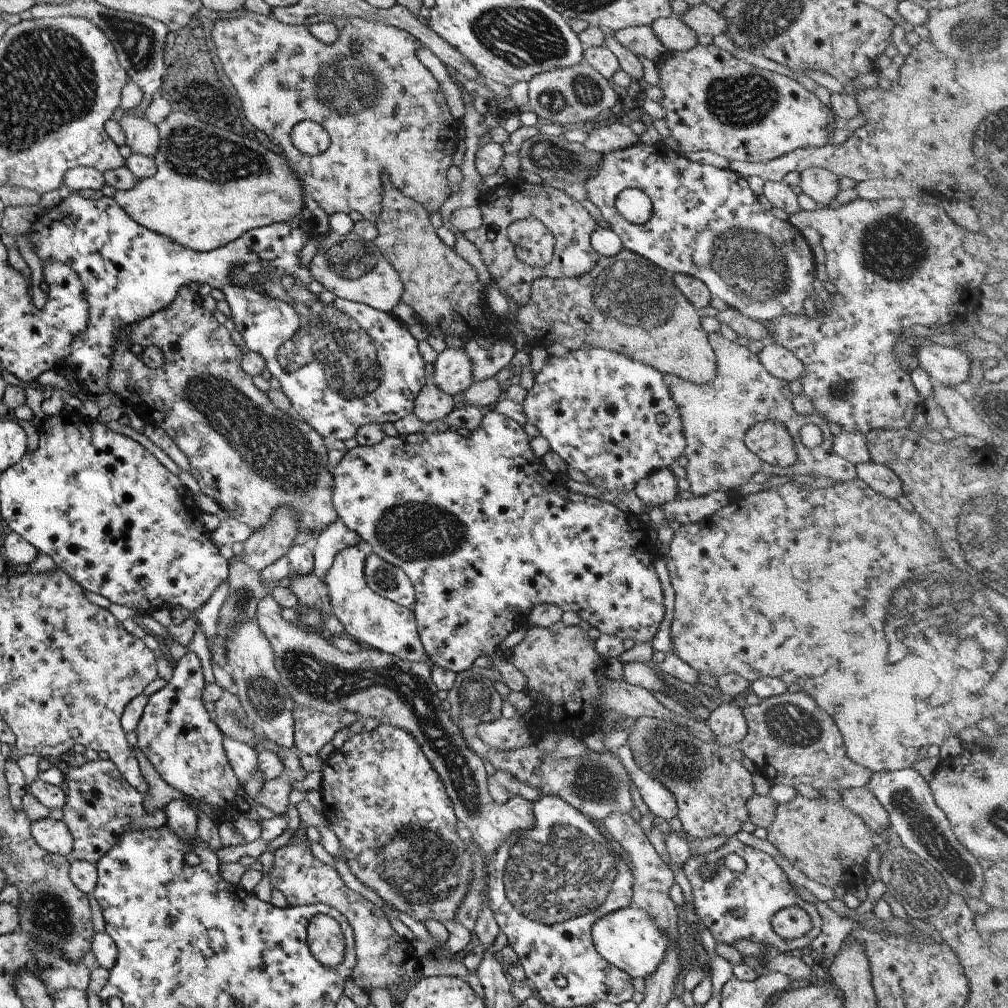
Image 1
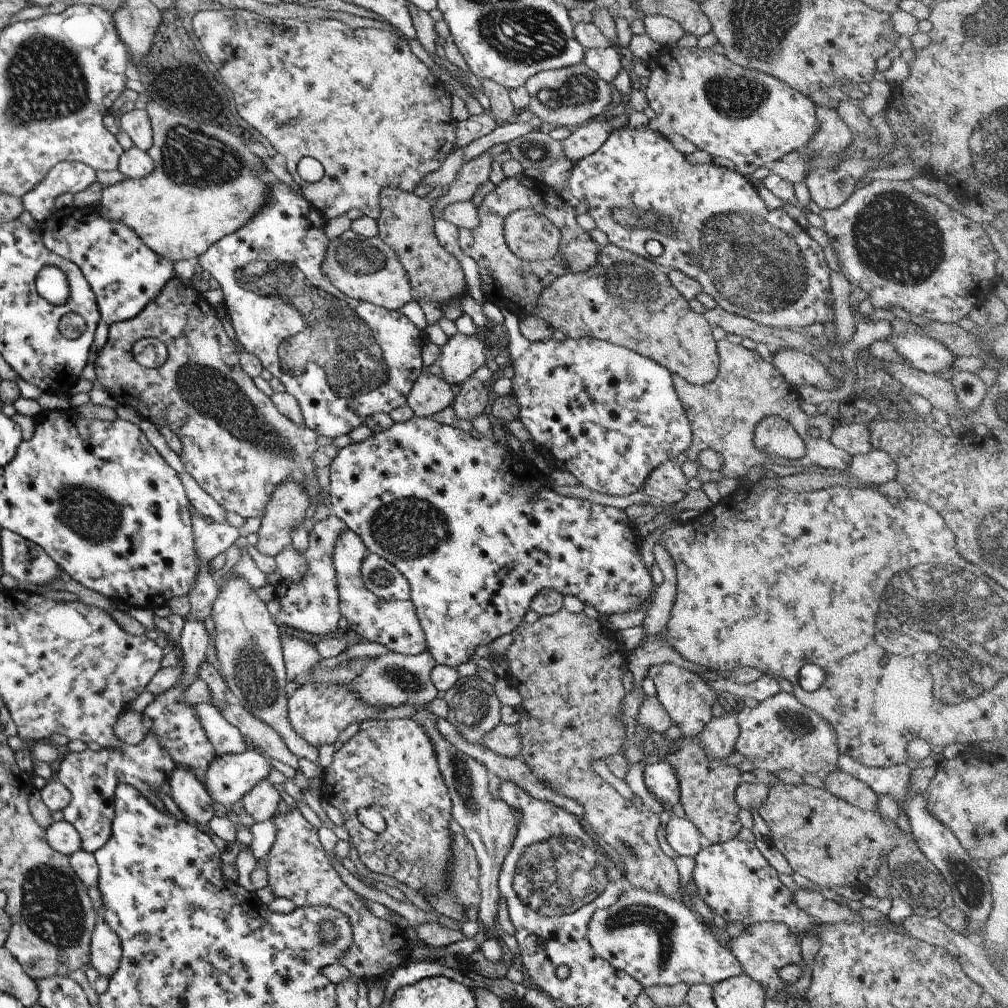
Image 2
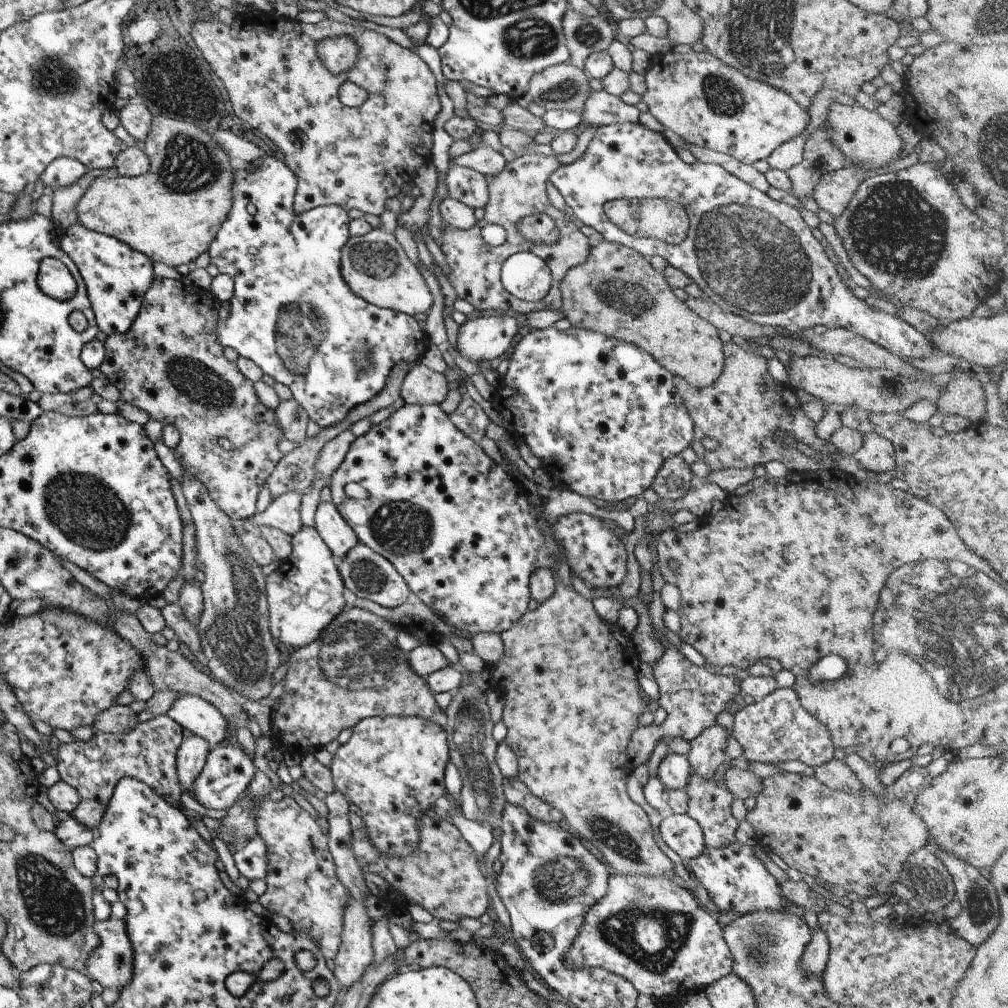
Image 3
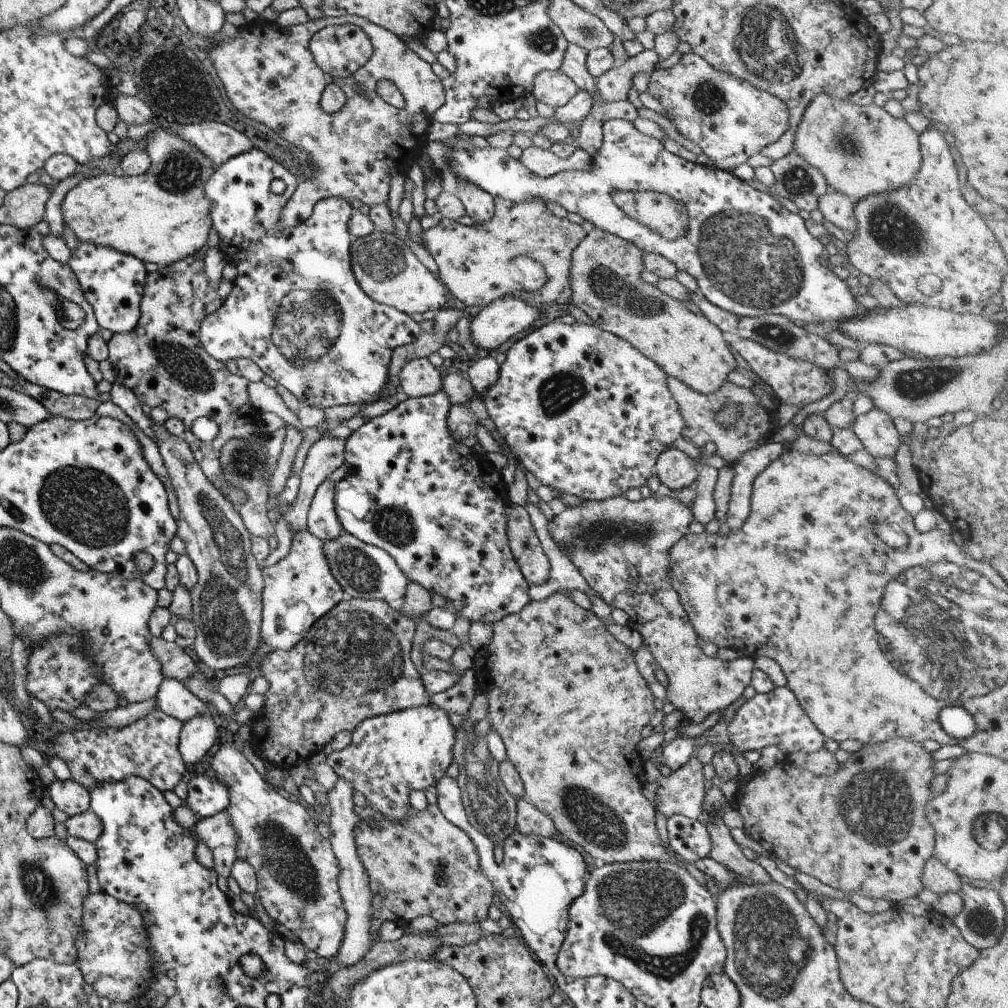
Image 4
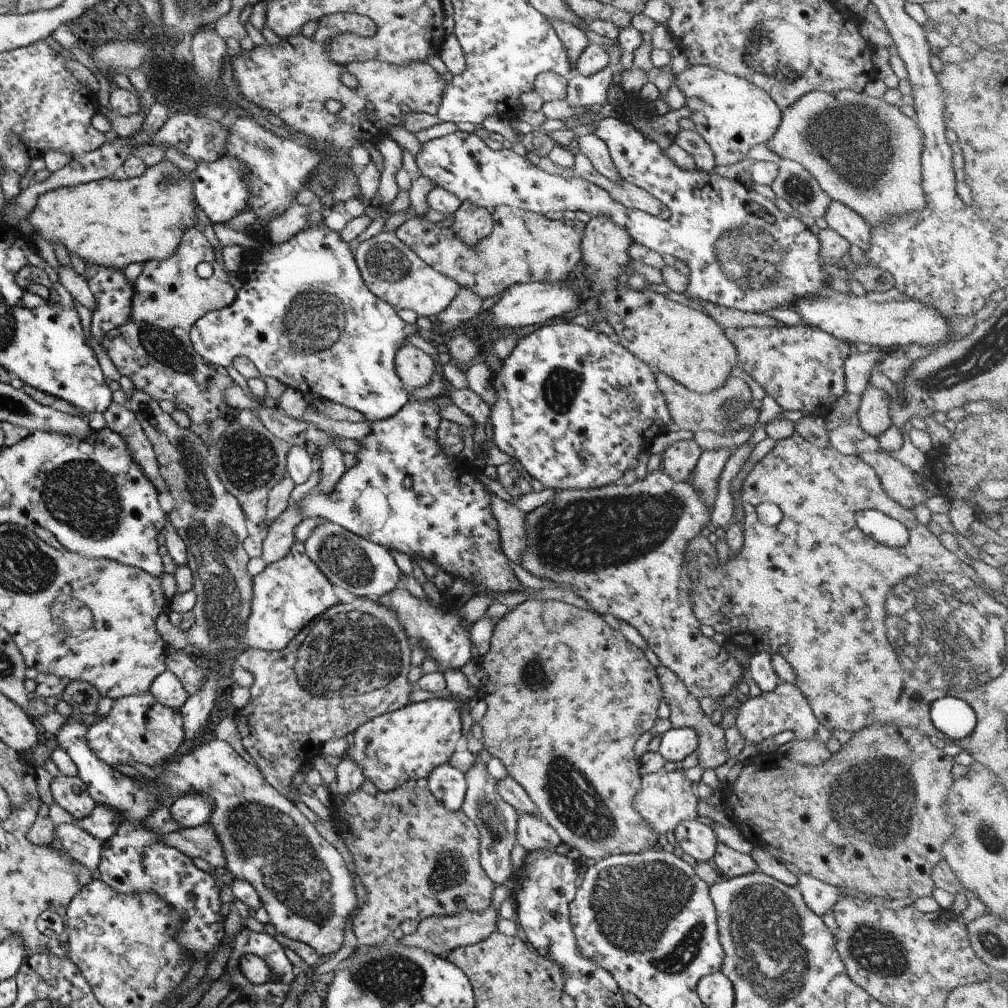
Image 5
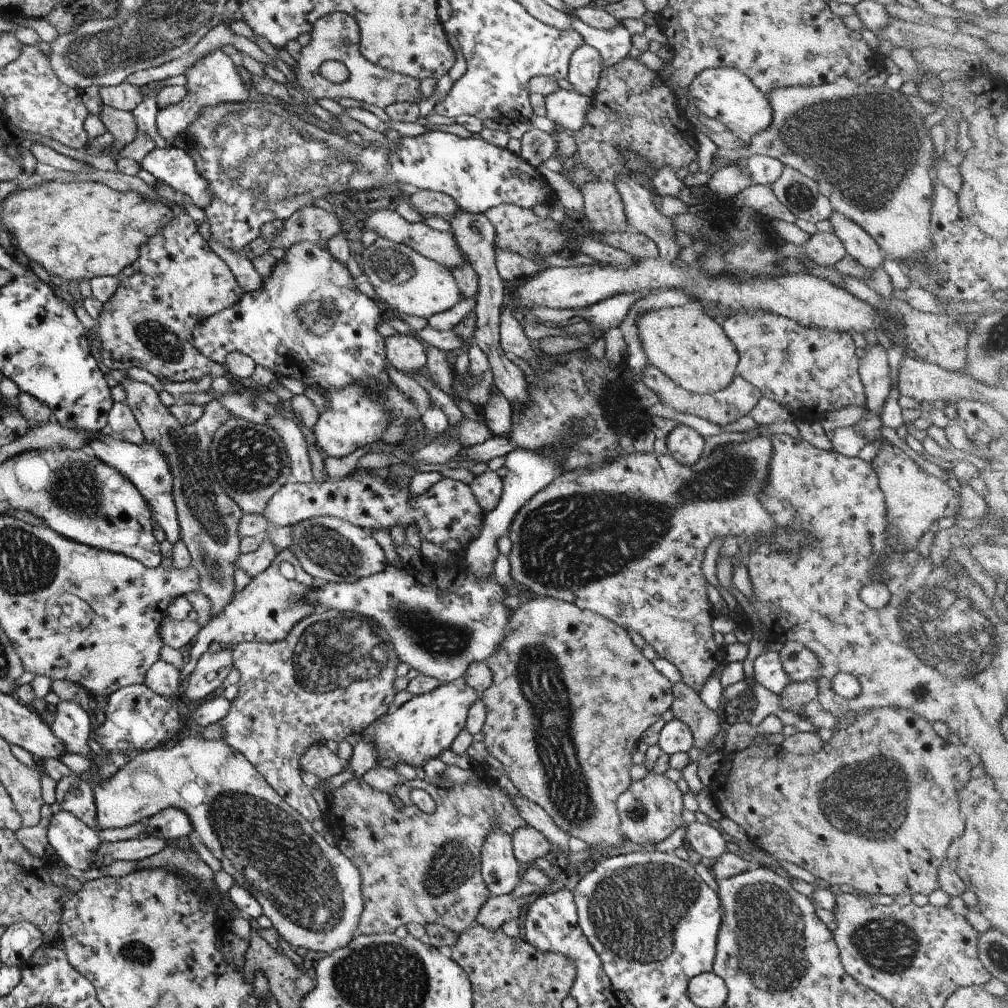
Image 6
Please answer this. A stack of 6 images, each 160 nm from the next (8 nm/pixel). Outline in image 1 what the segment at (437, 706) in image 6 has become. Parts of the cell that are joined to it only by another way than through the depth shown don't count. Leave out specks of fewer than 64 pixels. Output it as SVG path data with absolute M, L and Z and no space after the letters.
M379 724L371 731L363 730L359 734L349 736L339 749L333 749L332 753L322 761L320 772L319 792L320 800L322 801L322 816L325 818L327 826L337 837L338 845L341 849L341 859L345 861L350 873L365 888L373 890L385 904L390 904L395 908L395 911L405 913L420 923L423 923L424 920L437 920L437 922L443 924L453 919L457 907L469 888L473 865L471 865L471 858L466 850L465 841L460 840L457 836L456 830L460 824L454 815L452 802L449 800L438 774L431 768L429 761L421 752L415 739L404 730Z

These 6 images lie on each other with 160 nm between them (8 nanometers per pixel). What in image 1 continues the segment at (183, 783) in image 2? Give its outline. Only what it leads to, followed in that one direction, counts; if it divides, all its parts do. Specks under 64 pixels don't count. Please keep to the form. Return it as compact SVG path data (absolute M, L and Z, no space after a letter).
M179 798L168 802L161 810L165 816L165 826L184 843L195 841L195 824L197 824L197 816L190 806L195 803Z

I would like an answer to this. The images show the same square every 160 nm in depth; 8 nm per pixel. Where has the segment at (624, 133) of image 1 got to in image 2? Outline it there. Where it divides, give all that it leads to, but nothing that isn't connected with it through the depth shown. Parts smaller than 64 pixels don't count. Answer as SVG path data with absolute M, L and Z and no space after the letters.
M593 120L585 126L579 126L561 141L564 156L574 163L593 154L615 128L615 124L609 125L607 120Z

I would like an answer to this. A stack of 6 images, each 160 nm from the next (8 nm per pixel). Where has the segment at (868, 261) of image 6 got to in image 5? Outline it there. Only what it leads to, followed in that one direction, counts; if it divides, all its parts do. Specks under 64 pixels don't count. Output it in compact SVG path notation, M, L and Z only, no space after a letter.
M831 200L827 205L824 220L827 226L842 236L851 246L864 251L868 247L869 225L847 206Z

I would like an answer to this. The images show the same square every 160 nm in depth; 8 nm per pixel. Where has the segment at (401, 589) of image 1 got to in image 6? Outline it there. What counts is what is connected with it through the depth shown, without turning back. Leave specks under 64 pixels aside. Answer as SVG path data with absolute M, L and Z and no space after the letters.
M311 517L291 526L292 543L287 549L293 551L301 568L316 581L323 583L354 583L363 577L380 573L387 561L379 544L371 537L367 529L353 526L350 522L335 517Z

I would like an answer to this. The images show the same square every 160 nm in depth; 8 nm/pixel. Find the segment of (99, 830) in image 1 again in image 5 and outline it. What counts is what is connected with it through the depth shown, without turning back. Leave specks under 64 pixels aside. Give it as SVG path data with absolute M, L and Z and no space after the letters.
M147 692L115 699L107 715L87 728L84 739L89 750L92 750L101 762L110 767L117 766L117 764L129 765L137 762L137 764L145 764L155 772L159 772L160 767L165 765L169 758L173 758L177 746L184 740L184 732L180 712L177 709L163 706L153 698L151 693Z

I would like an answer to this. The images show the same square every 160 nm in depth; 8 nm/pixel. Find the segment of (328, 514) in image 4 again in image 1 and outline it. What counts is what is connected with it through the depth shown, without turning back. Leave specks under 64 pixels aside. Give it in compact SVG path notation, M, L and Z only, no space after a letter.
M363 545L340 550L331 566L325 571L325 583L332 614L344 628L345 636L353 636L358 644L367 644L370 649L396 656L412 663L428 660L420 643L411 609L400 607L389 599L375 594L364 581L362 571L367 550Z

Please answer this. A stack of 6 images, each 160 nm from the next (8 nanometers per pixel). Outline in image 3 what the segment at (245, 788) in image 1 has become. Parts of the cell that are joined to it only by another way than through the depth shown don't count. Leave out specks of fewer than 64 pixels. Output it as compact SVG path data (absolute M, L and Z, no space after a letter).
M183 693L178 694L165 715L181 728L206 740L209 748L219 745L229 725L212 704L201 697Z

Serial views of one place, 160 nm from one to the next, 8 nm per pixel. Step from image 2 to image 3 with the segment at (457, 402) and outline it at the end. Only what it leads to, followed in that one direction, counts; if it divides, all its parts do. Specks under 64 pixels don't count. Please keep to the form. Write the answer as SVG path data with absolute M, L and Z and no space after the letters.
M461 396L457 408L448 414L451 424L465 433L476 443L484 435L485 426L490 422L485 412L469 396Z

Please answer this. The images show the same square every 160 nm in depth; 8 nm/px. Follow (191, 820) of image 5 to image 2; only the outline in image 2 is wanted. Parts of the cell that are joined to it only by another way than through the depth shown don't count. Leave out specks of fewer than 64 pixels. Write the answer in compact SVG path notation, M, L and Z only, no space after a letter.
M245 751L236 755L217 755L205 773L205 790L211 800L223 804L226 810L272 769L258 751Z

